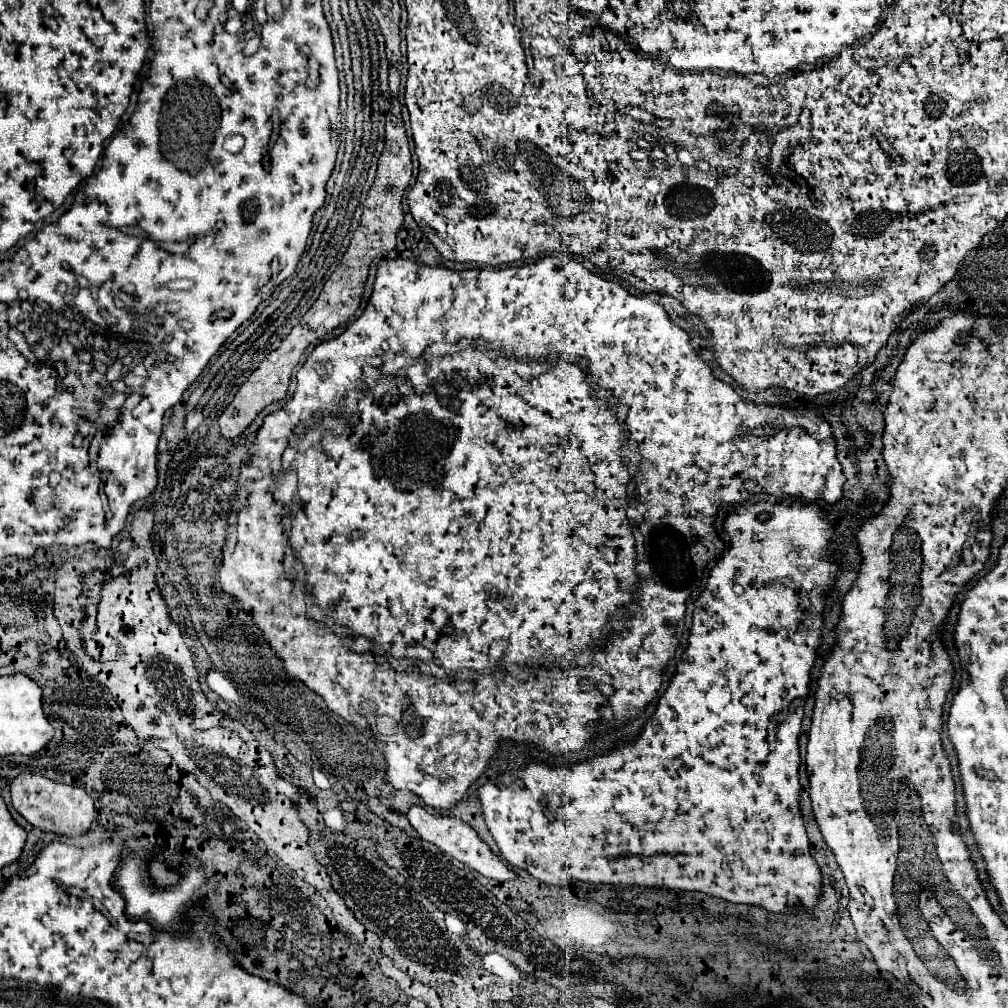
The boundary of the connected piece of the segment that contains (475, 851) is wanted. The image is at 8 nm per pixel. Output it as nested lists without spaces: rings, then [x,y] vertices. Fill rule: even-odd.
[[[411,805],[409,813],[407,813],[407,819],[409,819],[409,823],[415,827],[415,831],[419,833],[421,839],[427,839],[427,841],[435,843],[441,851],[445,851],[447,855],[459,859],[461,863],[469,865],[471,869],[479,871],[481,875],[485,875],[485,877],[494,879],[495,881],[508,881],[517,877],[517,875],[491,851],[491,847],[489,847],[485,841],[481,841],[481,837],[477,835],[477,831],[475,831],[469,823],[461,821],[459,817],[441,817],[441,815],[427,813],[427,809],[423,809],[423,807],[419,807],[419,805]]]

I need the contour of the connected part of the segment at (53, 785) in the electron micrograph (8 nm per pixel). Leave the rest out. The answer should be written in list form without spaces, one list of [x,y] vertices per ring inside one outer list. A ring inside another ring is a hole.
[[[21,773],[11,781],[11,801],[13,801],[13,807],[31,825],[41,827],[45,831],[65,833],[69,837],[77,837],[83,831],[87,831],[91,821],[95,819],[93,799],[85,789],[81,789],[77,785],[57,783],[57,781],[51,781],[43,775],[35,775],[35,773]]]

